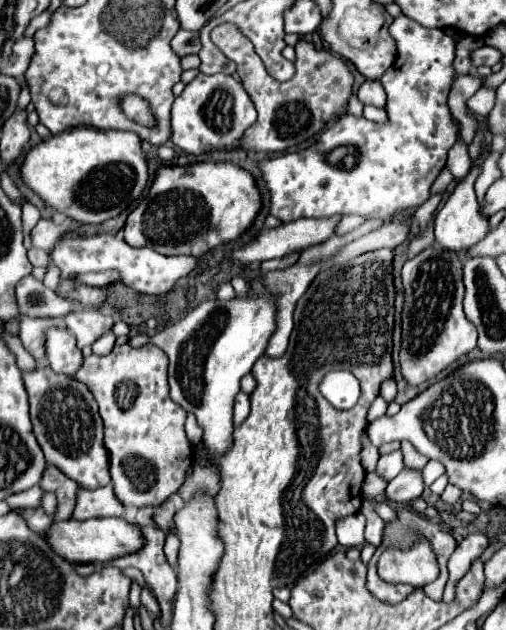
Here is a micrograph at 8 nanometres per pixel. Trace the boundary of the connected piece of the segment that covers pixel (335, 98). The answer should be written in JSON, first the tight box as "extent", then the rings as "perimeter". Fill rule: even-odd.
{"extent":[212,24,354,152],"perimeter":[[[232,24],[214,28],[212,40],[230,60],[236,62],[236,72],[258,110],[258,120],[242,136],[242,150],[284,152],[304,140],[310,140],[322,132],[330,120],[346,112],[354,76],[342,58],[328,50],[318,52],[310,40],[300,40],[296,44],[296,74],[288,82],[278,82],[268,76],[262,60],[254,52],[254,46]]]}

